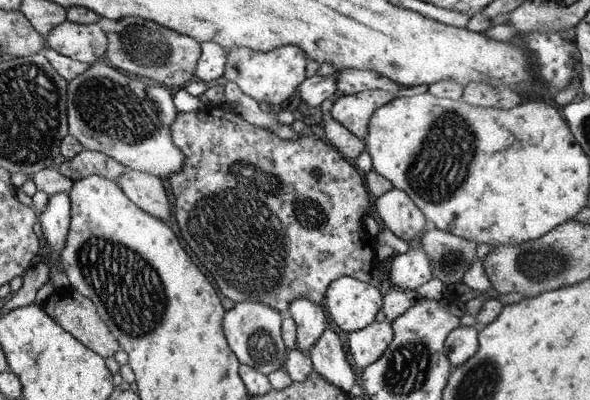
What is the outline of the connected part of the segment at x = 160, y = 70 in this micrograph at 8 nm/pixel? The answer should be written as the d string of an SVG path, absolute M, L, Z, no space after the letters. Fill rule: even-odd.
M124 17L114 21L112 27L106 29L105 39L106 59L112 68L120 72L162 83L165 88L183 88L194 80L193 72L201 50L199 44L186 35L156 25L152 21L148 23L148 20Z

